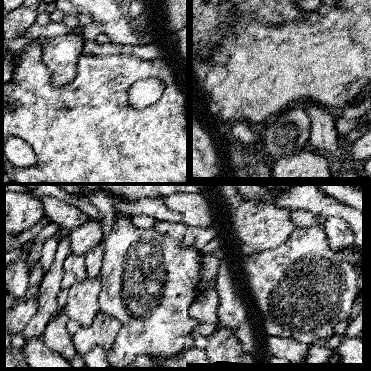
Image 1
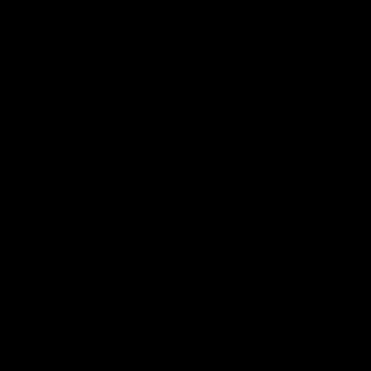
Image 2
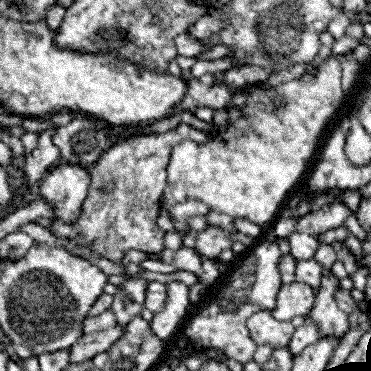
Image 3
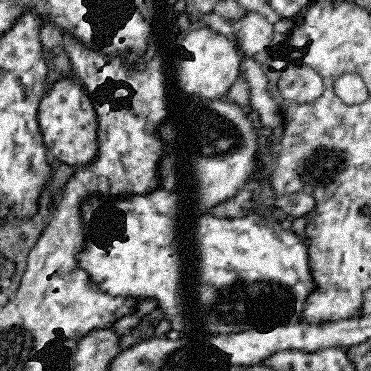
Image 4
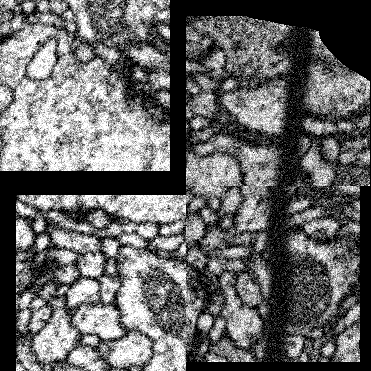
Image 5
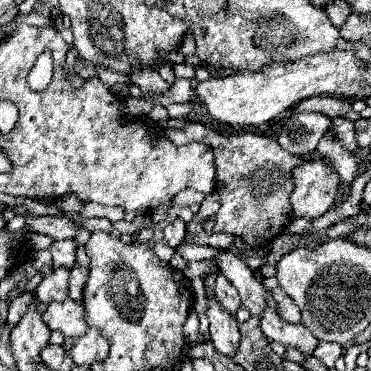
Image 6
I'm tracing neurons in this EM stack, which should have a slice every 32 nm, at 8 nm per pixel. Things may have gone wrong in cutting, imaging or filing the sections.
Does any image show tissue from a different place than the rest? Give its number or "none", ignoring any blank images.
4

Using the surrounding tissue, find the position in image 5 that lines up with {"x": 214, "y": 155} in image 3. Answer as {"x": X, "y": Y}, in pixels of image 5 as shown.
{"x": 191, "y": 163}

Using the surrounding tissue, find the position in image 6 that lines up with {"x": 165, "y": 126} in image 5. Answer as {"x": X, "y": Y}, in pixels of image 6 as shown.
{"x": 158, "y": 141}

